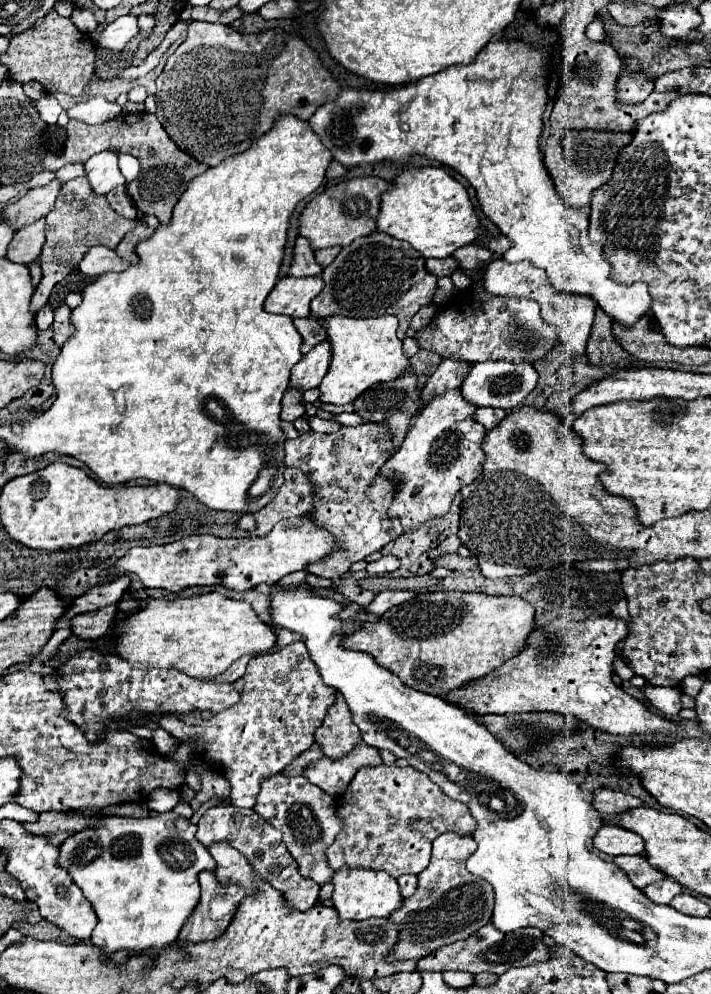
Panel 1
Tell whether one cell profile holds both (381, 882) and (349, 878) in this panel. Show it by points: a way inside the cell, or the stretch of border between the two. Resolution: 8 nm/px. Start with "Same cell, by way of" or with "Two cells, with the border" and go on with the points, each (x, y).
Same cell, by way of (365, 893)

